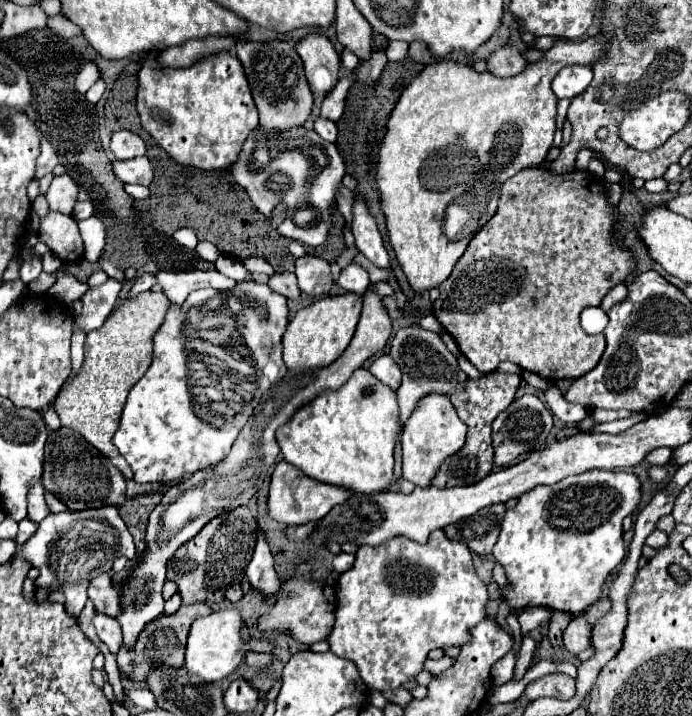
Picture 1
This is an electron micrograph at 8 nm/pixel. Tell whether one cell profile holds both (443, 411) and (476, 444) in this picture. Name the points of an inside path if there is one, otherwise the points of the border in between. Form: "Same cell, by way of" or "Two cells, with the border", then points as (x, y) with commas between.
Two cells, with the border (441, 465), (448, 456), (458, 453), (463, 448), (468, 431), (467, 425), (457, 415), (457, 410), (453, 407), (448, 394)

